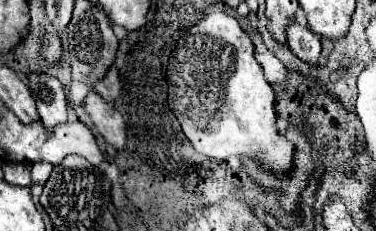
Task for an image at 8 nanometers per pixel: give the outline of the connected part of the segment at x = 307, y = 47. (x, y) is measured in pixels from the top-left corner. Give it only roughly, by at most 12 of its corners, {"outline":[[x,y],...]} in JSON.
{"outline":[[290,25],[288,45],[308,65],[318,65],[320,39]]}

